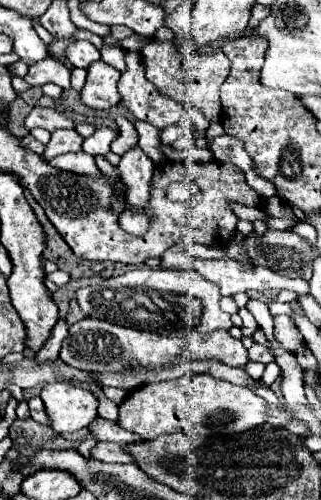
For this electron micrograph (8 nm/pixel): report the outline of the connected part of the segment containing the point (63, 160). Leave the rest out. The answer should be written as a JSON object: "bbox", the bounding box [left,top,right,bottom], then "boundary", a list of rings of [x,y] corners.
{"bbox":[51,152,101,178],"boundary":[[[75,152],[75,154],[61,154],[57,158],[51,160],[51,164],[59,170],[67,170],[73,174],[81,174],[81,176],[89,176],[89,178],[101,178],[99,168],[95,166],[95,160],[91,154],[85,152]]]}

